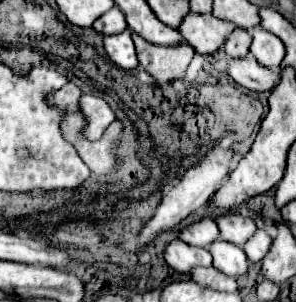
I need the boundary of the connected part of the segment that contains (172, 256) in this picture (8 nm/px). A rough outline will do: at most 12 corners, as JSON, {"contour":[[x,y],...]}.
{"contour":[[175,239],[165,261],[177,273],[211,267],[211,253]]}

